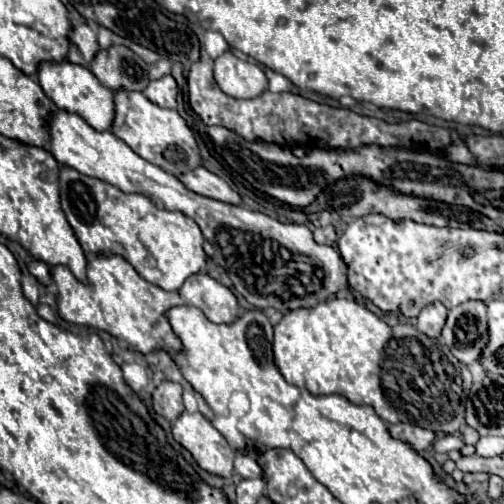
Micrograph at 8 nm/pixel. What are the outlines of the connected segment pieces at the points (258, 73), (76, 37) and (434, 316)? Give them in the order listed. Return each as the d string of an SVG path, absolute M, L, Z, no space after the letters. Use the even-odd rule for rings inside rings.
M230 50L214 60L214 78L232 98L256 98L268 90L264 70L254 62L240 60Z
M88 24L72 28L72 32L70 32L70 54L68 54L68 60L72 64L90 68L92 58L96 56L98 50L100 48L96 42L96 34Z
M434 302L434 304L428 304L420 314L418 314L418 320L416 320L416 328L430 336L430 338L438 338L440 336L440 330L446 322L446 306L442 302Z

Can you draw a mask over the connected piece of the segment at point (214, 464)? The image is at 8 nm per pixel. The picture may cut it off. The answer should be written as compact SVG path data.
M182 412L180 418L174 422L172 434L176 442L190 450L200 468L208 470L210 474L230 478L234 468L234 450L200 412Z

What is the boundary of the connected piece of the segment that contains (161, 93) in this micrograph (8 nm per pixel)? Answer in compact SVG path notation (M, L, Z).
M164 76L160 80L152 80L144 90L144 96L158 104L160 108L176 108L176 80L172 76Z

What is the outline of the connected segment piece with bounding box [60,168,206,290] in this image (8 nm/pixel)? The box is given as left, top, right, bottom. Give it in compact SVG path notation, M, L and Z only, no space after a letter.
M64 168L60 172L60 202L62 210L86 254L86 258L96 254L116 254L122 256L132 268L150 284L162 290L178 290L184 280L192 274L198 274L206 266L206 254L202 250L204 236L194 220L184 216L182 212L168 212L156 208L156 204L142 194L124 194L116 186L102 182L98 178L88 178L72 168Z

